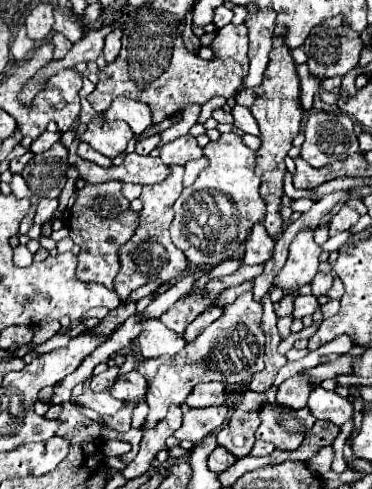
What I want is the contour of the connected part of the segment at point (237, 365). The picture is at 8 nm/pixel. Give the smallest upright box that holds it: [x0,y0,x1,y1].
[137,291,265,429]

